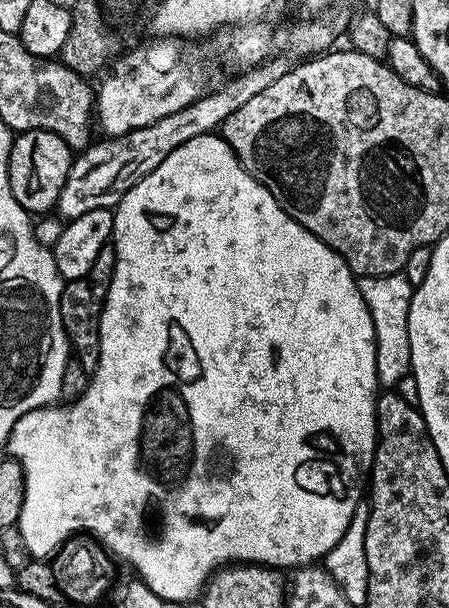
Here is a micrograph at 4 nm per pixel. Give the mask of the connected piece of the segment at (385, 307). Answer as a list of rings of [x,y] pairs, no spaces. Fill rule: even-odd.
[[[402,272],[387,276],[359,276],[358,289],[372,314],[372,326],[376,334],[376,374],[379,385],[386,390],[394,390],[405,375],[411,373],[412,346],[408,342],[408,310],[414,297],[415,285],[408,282]]]

